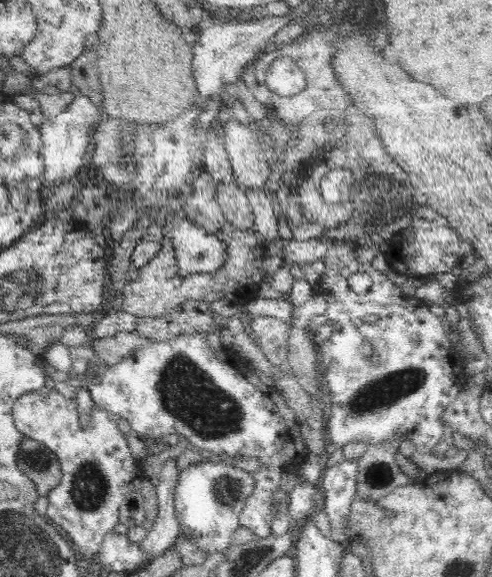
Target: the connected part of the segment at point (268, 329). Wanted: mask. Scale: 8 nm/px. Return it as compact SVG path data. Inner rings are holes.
M255 317L250 322L250 339L256 341L256 345L264 353L267 359L281 368L284 374L293 374L288 363L288 335L290 325L275 317Z

